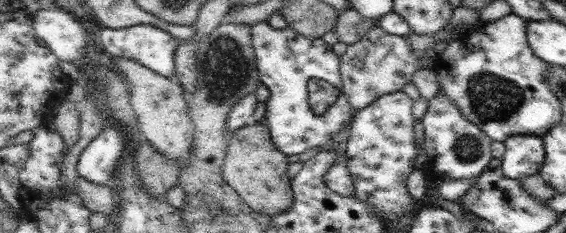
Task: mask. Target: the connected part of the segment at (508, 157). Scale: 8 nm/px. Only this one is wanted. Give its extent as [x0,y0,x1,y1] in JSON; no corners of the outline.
[501,134,545,180]

